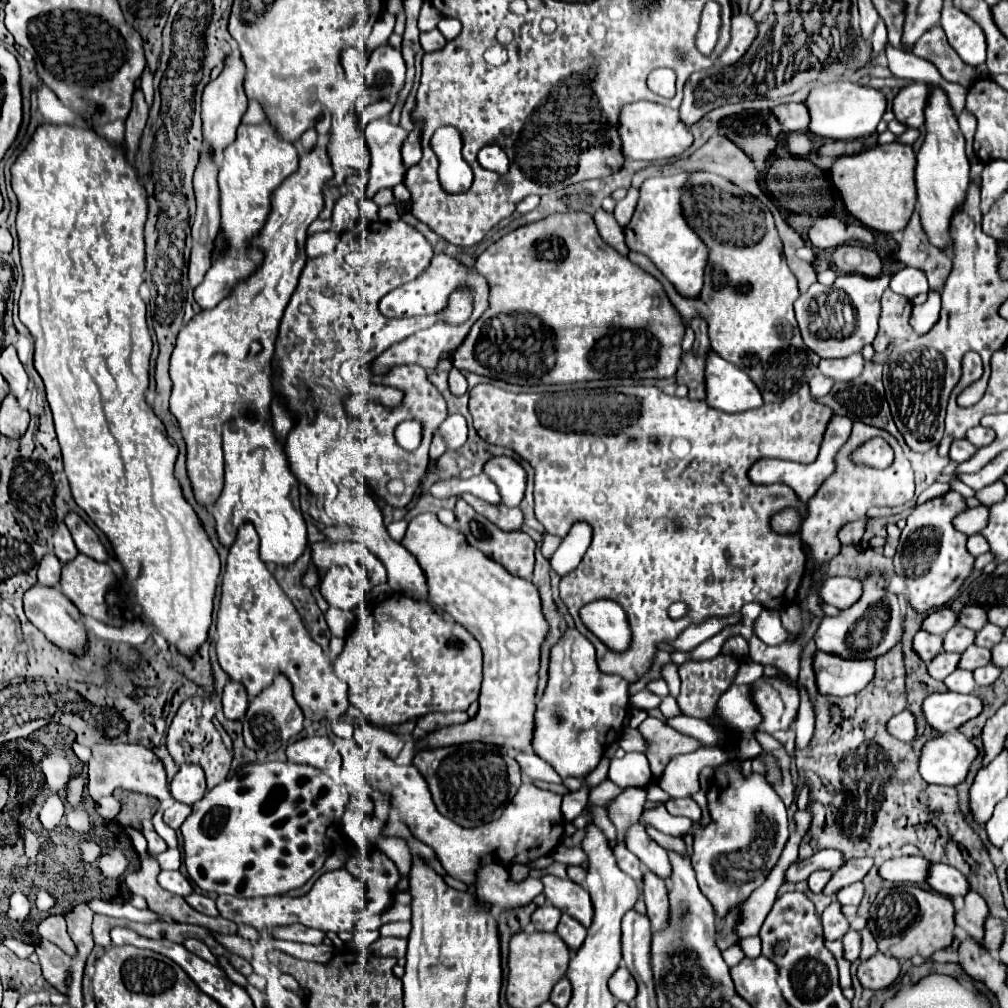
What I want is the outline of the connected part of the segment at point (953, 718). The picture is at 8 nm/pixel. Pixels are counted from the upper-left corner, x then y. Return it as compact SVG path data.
M943 692L931 694L923 700L923 716L927 724L945 734L953 732L959 724L975 718L981 712L983 704L973 694L957 694L957 692Z

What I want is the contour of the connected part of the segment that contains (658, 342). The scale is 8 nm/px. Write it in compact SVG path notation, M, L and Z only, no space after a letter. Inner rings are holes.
M571 212L571 214L551 214L539 222L533 224L525 224L509 234L505 234L503 238L499 238L497 242L493 242L477 260L475 260L475 270L477 274L483 274L491 286L489 290L489 308L483 312L483 316L473 324L471 332L467 334L467 338L463 340L463 346L459 346L459 350L455 350L455 354L451 356L453 366L459 370L469 370L481 376L489 376L493 380L503 380L509 384L527 384L527 386L535 386L535 384L571 384L571 382L583 382L583 380L603 380L603 378L633 378L633 380L643 380L643 378L673 378L679 366L679 360L683 356L681 350L681 340L683 340L683 322L681 316L677 314L677 310L671 306L671 302L667 300L663 286L647 272L643 272L639 266L635 266L629 258L623 258L619 252L615 252L611 246L607 246L595 224L593 218L585 212ZM533 316L537 316L541 320L541 326L537 326L533 330ZM537 330L547 330L553 332L553 340L555 340L555 352L545 352L543 348L537 346L545 346L547 342L537 342Z

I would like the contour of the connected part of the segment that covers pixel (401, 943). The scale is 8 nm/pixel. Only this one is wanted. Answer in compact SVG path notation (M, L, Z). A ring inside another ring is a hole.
M379 938L377 942L371 944L371 952L379 956L393 956L393 958L403 958L407 950L407 940L405 938Z

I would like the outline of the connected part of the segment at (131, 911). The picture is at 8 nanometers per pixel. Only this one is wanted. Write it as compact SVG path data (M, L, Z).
M93 899L88 902L88 906L95 912L115 918L125 918L133 921L146 921L152 923L161 921L161 916L149 910L139 910L130 903L117 903L115 901L104 901L101 899Z

